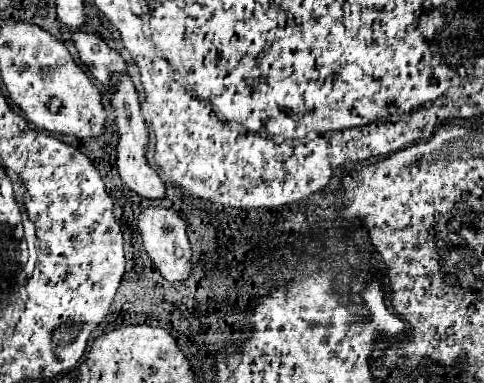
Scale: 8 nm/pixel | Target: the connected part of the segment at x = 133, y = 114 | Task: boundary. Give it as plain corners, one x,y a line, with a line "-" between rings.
125,73
117,75
113,81
115,81
115,87
117,87
117,91
111,95
111,105
117,113
117,127
119,127
119,143
117,143
119,175
129,185
129,189
135,191
137,195
141,195
145,199
153,199
153,201
163,199
165,197
165,183
151,169
151,165
147,163
147,157
145,157
145,147
149,143
149,133
147,133
147,125
145,125
145,119
143,119
141,109
139,109
137,91
135,91
131,79

